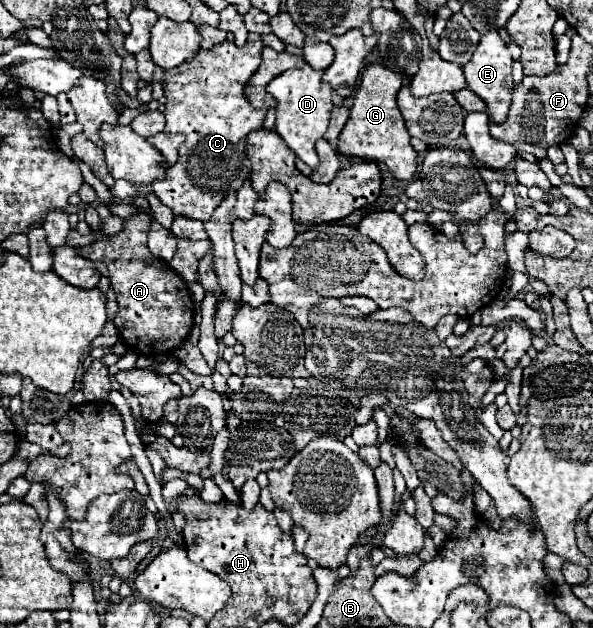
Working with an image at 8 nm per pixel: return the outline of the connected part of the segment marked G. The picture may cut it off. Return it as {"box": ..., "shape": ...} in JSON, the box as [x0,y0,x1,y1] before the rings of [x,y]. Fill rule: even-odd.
{"box":[337,64,417,180],"shape":[[[369,64],[353,96],[351,116],[339,134],[337,150],[347,156],[359,156],[373,162],[383,162],[399,180],[411,180],[417,172],[417,152],[409,144],[411,136],[397,108],[395,96],[403,86],[403,74],[397,74],[381,64]]]}

